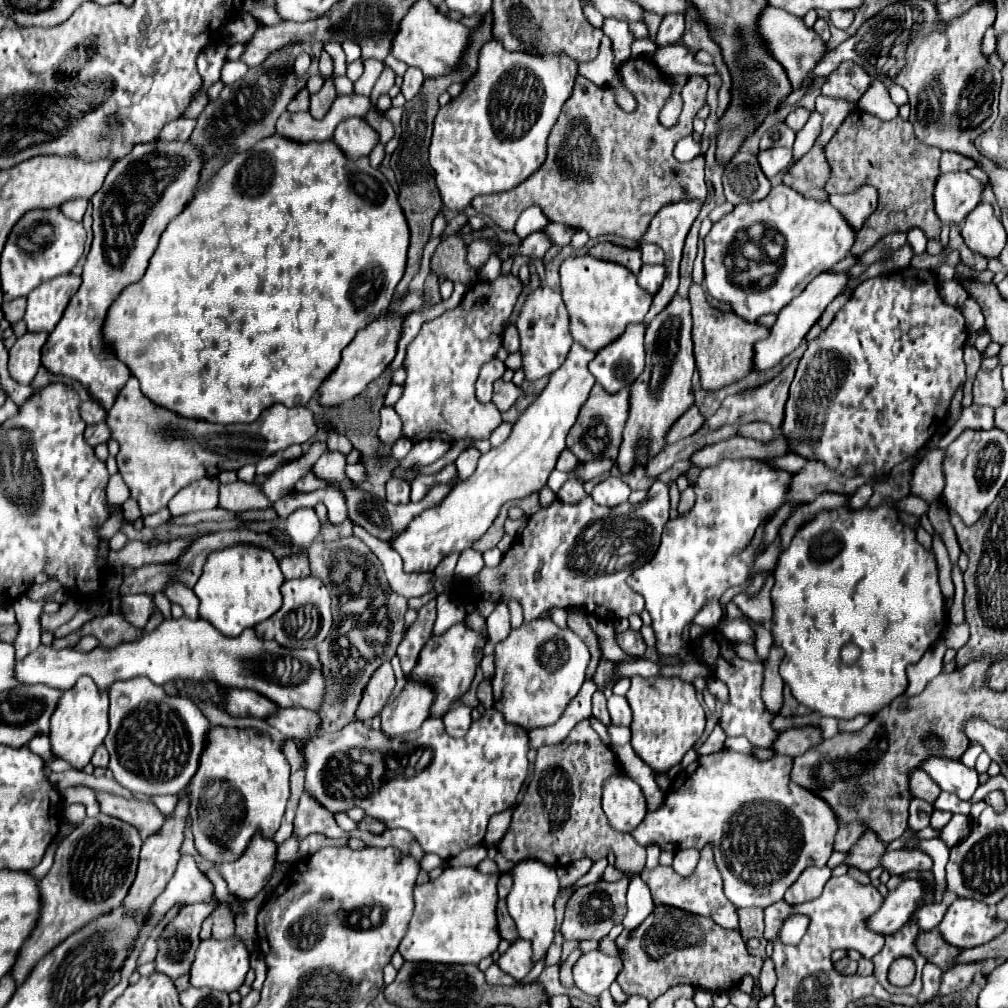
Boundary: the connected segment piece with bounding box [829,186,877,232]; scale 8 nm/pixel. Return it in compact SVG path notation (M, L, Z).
M859 186L851 194L833 194L829 196L829 202L847 216L849 224L855 228L855 232L863 226L865 218L877 208L877 190L873 186Z

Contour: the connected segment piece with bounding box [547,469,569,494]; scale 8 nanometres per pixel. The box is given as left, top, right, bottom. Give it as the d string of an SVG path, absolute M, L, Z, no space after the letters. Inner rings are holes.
M554 469L549 476L547 486L556 494L568 479L568 473L566 474Z

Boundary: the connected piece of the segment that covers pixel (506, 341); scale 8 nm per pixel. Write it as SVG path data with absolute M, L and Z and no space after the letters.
M509 326L505 330L505 336L503 336L503 348L513 354L519 350L519 334L517 334L517 328L515 326Z

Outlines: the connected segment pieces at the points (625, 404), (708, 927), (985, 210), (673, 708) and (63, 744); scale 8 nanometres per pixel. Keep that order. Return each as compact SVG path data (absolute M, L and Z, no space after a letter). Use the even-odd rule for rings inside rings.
M595 384L587 402L579 412L577 422L573 424L567 436L567 450L571 450L583 464L591 460L617 460L621 446L621 432L627 420L627 408L629 408L629 388L621 388L619 392L609 394L603 390L601 384Z
M655 908L653 914L643 920L637 928L633 930L623 930L619 938L615 940L621 960L625 964L623 972L619 974L619 986L627 994L639 994L645 996L649 1002L661 996L667 988L675 984L691 984L705 988L709 992L719 992L719 990L731 990L745 974L757 978L763 966L763 958L753 956L747 952L745 942L741 940L739 930L725 930L719 928L713 920L707 920L703 916L691 916L687 912L679 912L677 908Z
M977 204L965 216L961 236L973 252L985 258L997 258L1007 244L1007 232L989 204Z
M631 678L631 688L627 692L627 702L633 710L631 722L631 746L635 754L651 766L655 774L669 772L677 766L687 750L701 738L705 728L705 712L695 696L693 684L681 678Z
M83 676L77 680L77 684L63 694L63 700L59 700L55 714L51 716L51 746L57 756L67 760L73 768L81 770L91 762L93 752L97 746L103 744L107 730L109 730L109 692L101 692L89 676Z

